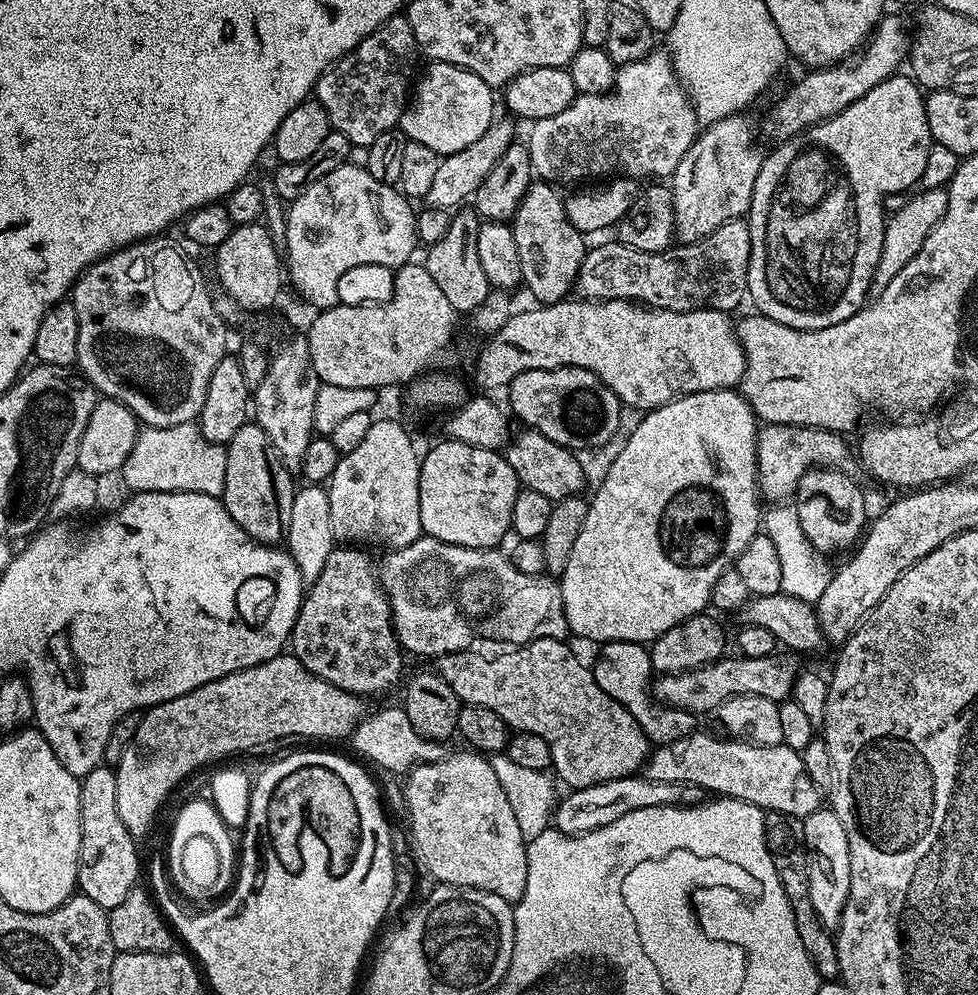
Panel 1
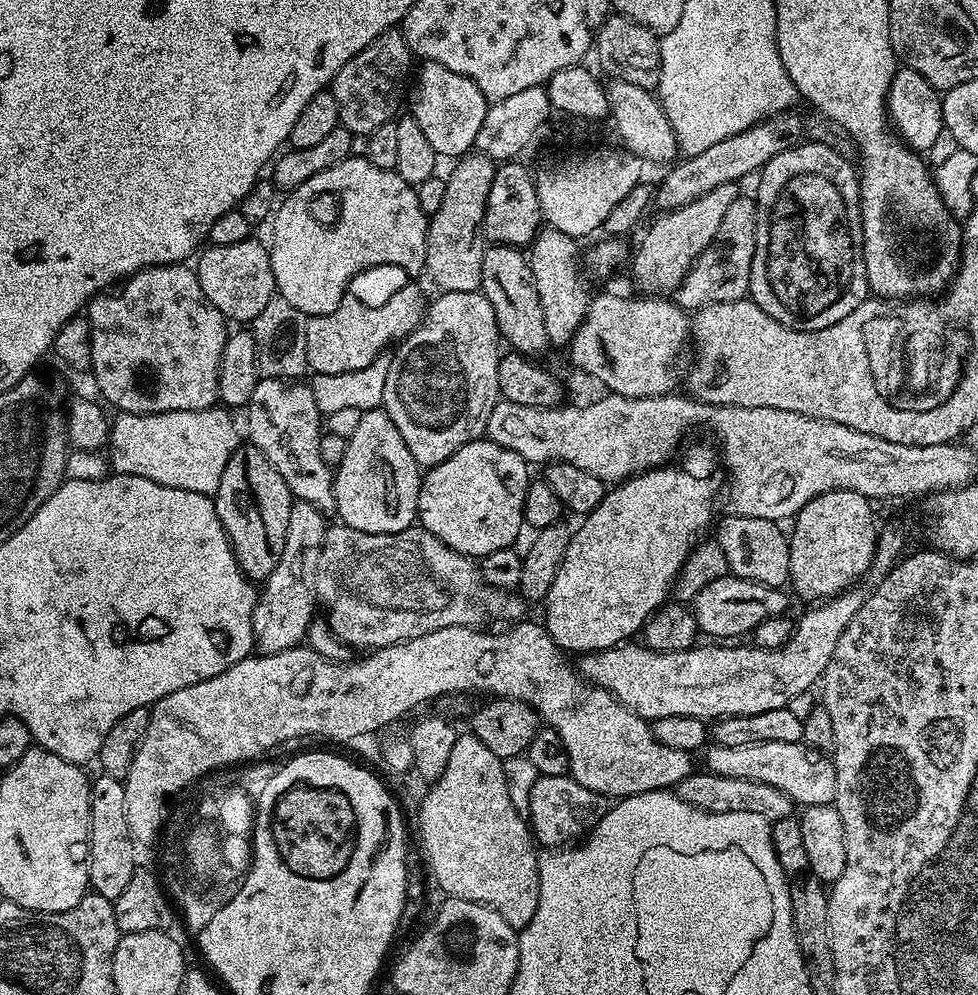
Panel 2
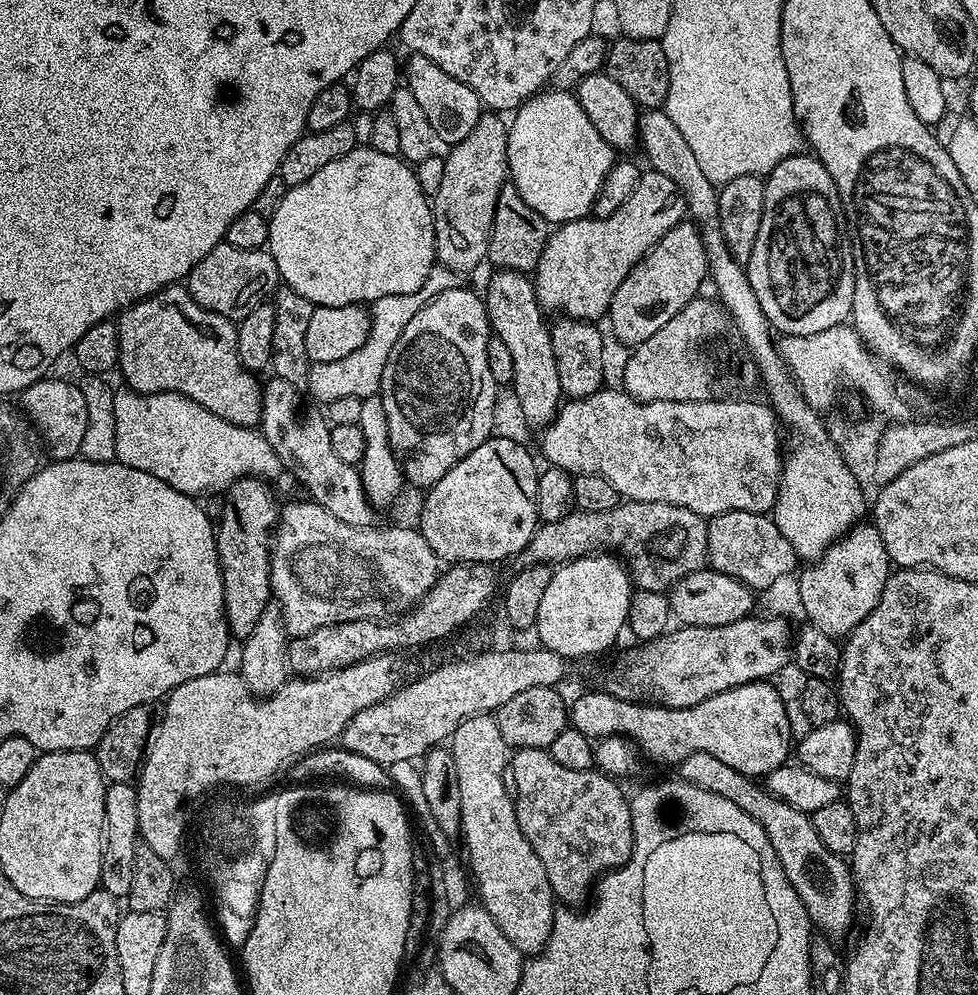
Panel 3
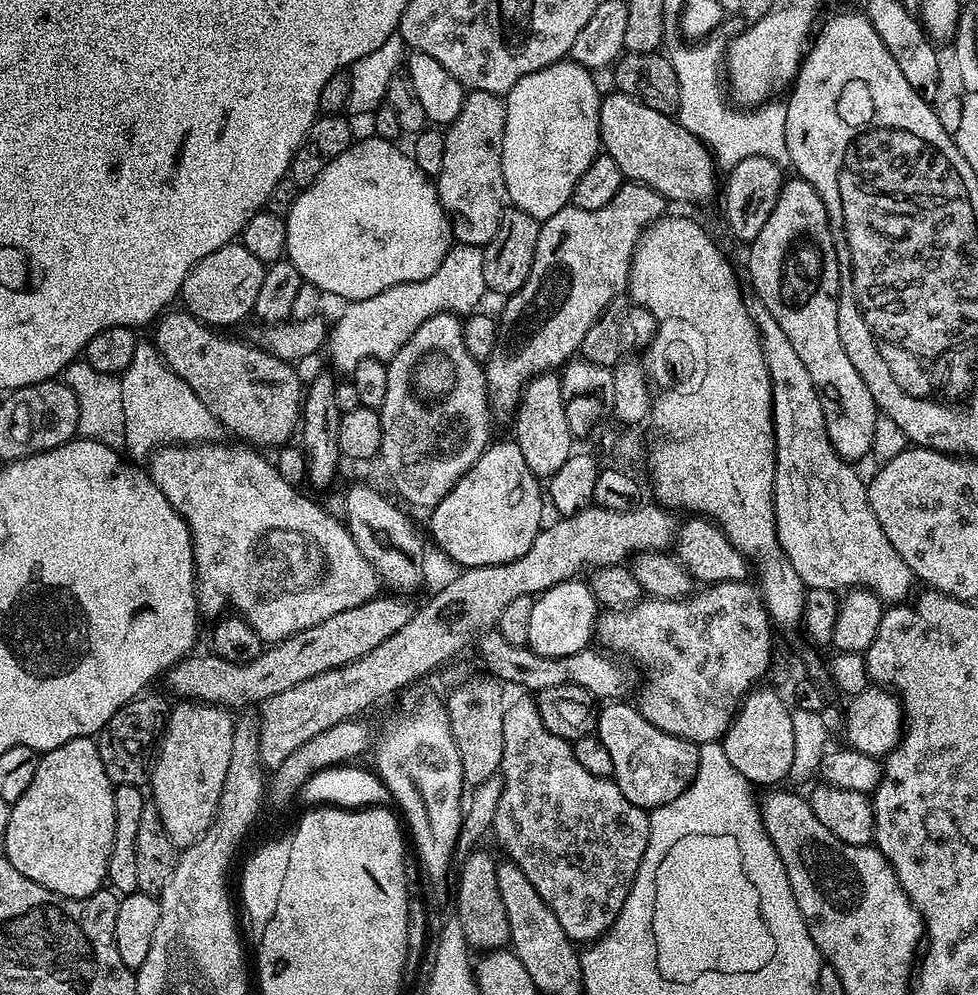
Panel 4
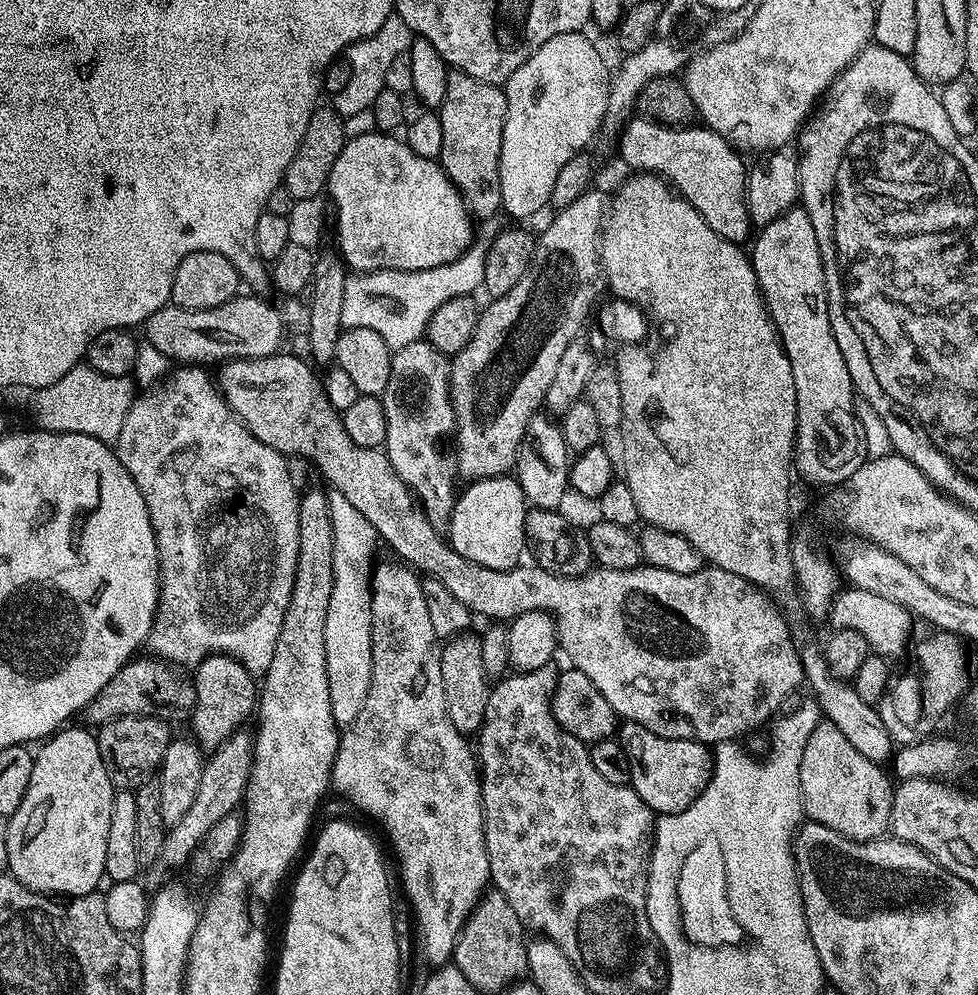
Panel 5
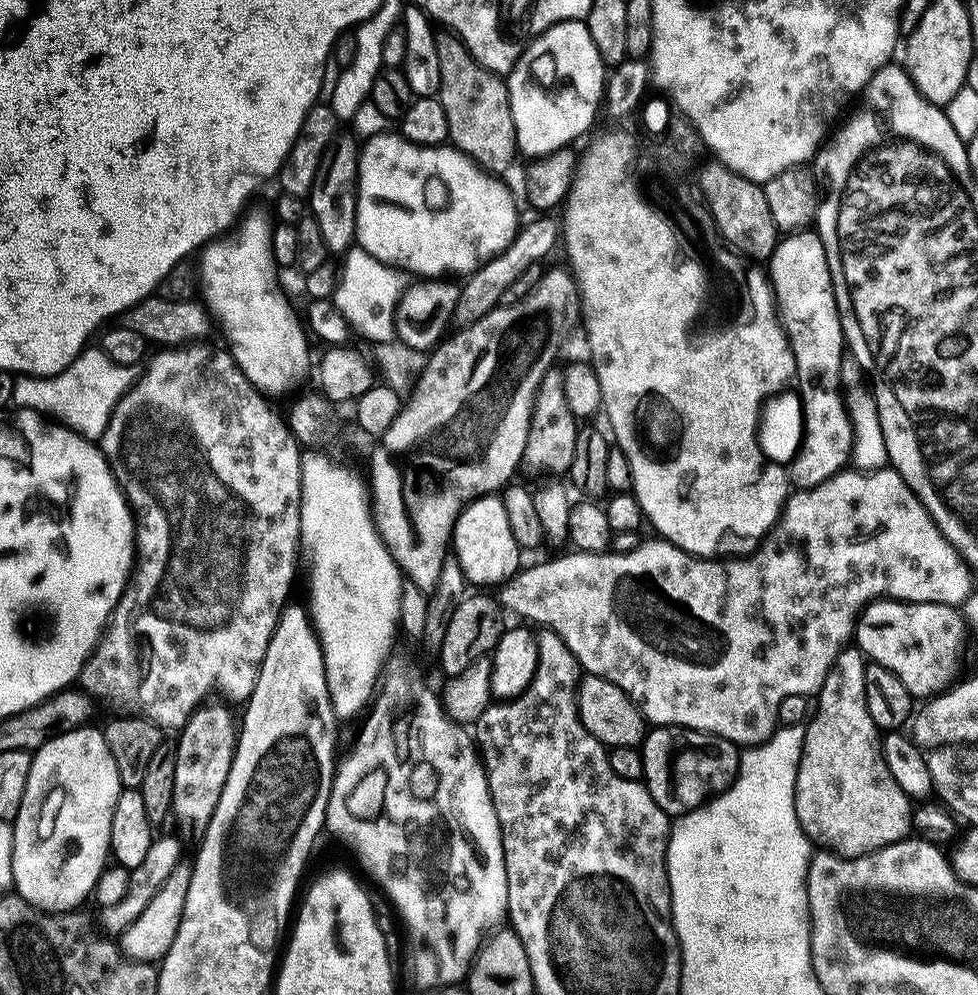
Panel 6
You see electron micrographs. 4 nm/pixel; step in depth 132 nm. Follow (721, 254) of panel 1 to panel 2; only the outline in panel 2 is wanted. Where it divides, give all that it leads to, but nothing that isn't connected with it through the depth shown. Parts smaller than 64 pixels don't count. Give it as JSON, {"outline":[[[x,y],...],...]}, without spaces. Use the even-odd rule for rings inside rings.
{"outline":[[[738,194],[718,226],[718,234],[706,246],[706,250],[696,259],[684,281],[674,293],[675,303],[685,310],[705,308],[707,304],[734,302],[748,296],[750,286],[750,266],[756,249],[756,227],[758,214],[756,202],[751,195]]]}

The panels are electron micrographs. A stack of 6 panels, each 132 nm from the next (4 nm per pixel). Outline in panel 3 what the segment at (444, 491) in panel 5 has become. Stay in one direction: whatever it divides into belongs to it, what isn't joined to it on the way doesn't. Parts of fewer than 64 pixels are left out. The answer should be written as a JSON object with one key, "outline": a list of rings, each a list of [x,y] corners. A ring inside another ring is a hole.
{"outline":[[[457,286],[442,290],[410,322],[386,360],[380,383],[379,398],[385,407],[391,448],[400,461],[404,479],[421,490],[427,490],[470,450],[478,450],[493,435],[492,419],[496,416],[498,385],[486,362],[486,346],[490,335],[488,311],[481,293]]]}

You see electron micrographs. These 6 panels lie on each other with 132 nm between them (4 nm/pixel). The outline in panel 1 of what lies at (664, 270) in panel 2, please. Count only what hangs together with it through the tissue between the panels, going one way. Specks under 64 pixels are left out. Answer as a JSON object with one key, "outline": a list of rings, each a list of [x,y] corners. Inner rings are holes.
{"outline":[[[747,115],[727,116],[718,122],[707,125],[697,135],[695,142],[686,150],[682,162],[673,170],[670,177],[672,201],[674,202],[675,239],[680,244],[693,244],[706,238],[727,220],[747,217],[748,207],[754,198],[754,182],[758,182],[758,170],[764,164],[765,153],[756,145],[756,132],[747,120]]]}

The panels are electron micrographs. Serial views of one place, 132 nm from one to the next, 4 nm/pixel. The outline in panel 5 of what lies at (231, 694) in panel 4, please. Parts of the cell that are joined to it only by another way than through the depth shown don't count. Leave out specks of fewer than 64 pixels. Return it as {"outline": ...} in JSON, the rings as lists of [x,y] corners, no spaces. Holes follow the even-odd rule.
{"outline":[[[133,659],[125,664],[120,669],[120,673],[88,703],[86,715],[88,715],[89,725],[99,726],[119,716],[138,716],[147,713],[151,709],[148,708],[151,704],[169,704],[172,708],[185,708],[185,710],[195,705],[196,689],[193,681],[183,680],[176,673],[179,671],[175,667],[169,667],[163,659],[151,659]]]}

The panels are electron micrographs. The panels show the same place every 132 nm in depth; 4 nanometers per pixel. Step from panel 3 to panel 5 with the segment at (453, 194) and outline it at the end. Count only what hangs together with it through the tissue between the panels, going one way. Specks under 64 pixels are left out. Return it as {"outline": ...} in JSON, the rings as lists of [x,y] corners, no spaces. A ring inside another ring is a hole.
{"outline":[[[459,70],[449,71],[446,98],[438,109],[442,122],[442,150],[438,163],[458,185],[467,203],[473,209],[476,207],[484,216],[492,216],[496,211],[499,213],[502,208],[500,155],[507,113],[508,93],[501,85],[484,84],[478,78],[470,78],[470,74]]]}

